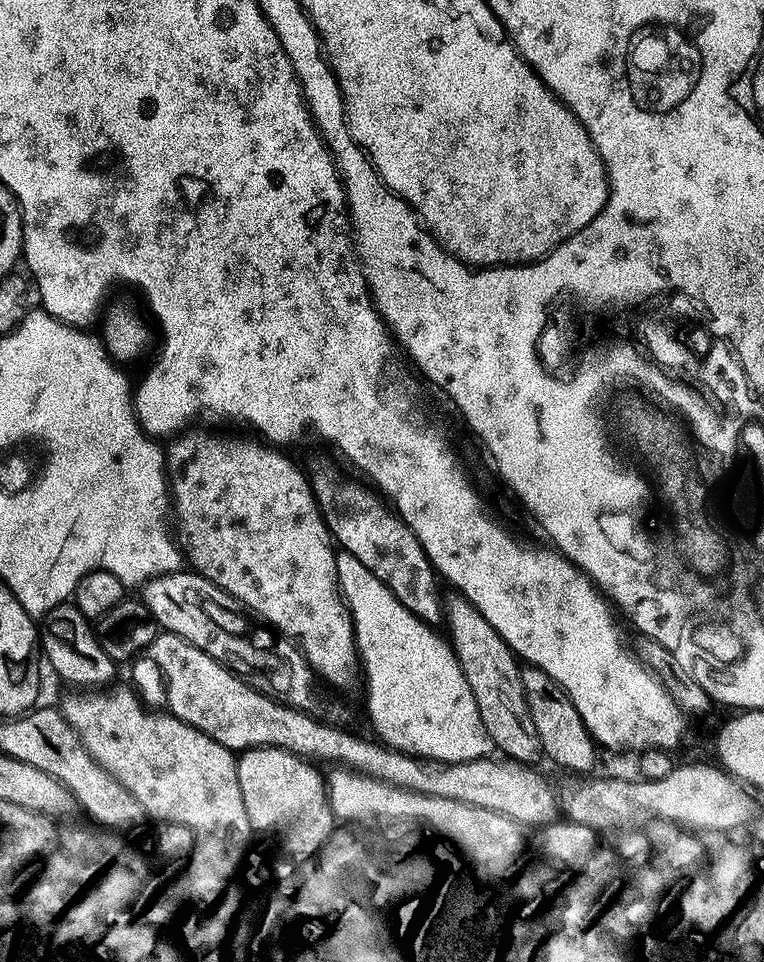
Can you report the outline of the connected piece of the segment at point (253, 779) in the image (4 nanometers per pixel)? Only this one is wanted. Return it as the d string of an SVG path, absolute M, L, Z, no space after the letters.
M246 748L239 753L236 762L238 786L242 786L242 803L246 806L253 829L257 833L265 832L273 836L284 851L281 853L300 862L323 852L324 843L334 831L326 780L316 768L319 767L305 757L295 756L293 752L281 748Z

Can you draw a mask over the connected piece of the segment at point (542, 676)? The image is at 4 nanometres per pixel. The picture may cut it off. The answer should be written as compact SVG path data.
M531 666L519 669L520 682L524 691L526 706L534 722L534 730L540 739L543 755L549 756L560 768L569 768L572 774L588 774L596 764L598 745L586 730L584 719L578 714L574 702L548 674Z

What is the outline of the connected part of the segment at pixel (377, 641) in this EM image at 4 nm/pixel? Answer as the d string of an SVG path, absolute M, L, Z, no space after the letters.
M343 550L337 551L336 583L352 619L355 651L359 667L362 669L362 680L364 676L364 684L368 687L368 716L372 719L373 726L376 727L377 734L375 733L375 735L383 743L387 744L389 748L397 748L400 752L411 752L414 756L422 756L429 760L442 760L446 764L457 764L463 760L476 760L479 756L489 755L494 748L493 742L488 736L488 731L482 722L482 718L478 714L478 706L474 702L474 694L470 694L470 686L466 686L466 678L458 666L456 657L452 654L451 647L441 637L440 641L432 633L435 631L429 625L419 620L414 614L410 614L410 610L406 610L406 606L402 606L402 602L398 602L398 598L394 598L394 594L390 594L387 586L382 582L378 582L378 578L374 578L374 574L370 574L370 570L366 570L366 566L362 566L362 562L358 562L358 558L354 558L354 554Z

